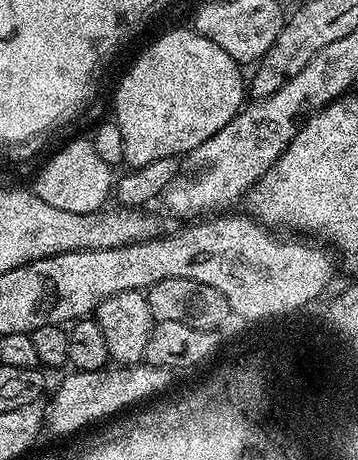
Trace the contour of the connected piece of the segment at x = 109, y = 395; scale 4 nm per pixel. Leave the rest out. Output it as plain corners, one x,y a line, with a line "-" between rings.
147,363
134,365
131,368
105,367
98,371
72,371
69,374
69,377
57,387
52,402
49,400
46,405
47,428
49,430
52,428
60,437
66,436
67,433
76,433
79,429
94,424
95,421
104,421
112,416
115,418
155,398
160,395
155,393
160,393
167,387
170,377
169,370

